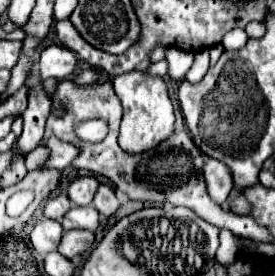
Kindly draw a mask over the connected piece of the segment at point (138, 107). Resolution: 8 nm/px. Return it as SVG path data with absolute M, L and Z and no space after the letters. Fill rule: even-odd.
M129 71L113 79L115 93L123 105L123 121L119 145L127 153L143 153L165 141L175 129L173 105L167 95L167 85L161 77L149 77L145 71Z

